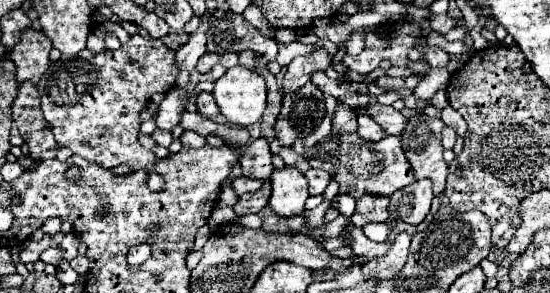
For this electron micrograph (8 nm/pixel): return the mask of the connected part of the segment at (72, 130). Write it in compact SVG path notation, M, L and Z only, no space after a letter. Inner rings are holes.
M131 35L129 41L123 43L117 51L107 51L107 49L105 49L105 51L101 51L101 53L93 53L93 51L89 51L89 49L83 49L83 51L77 53L75 57L61 55L61 59L55 61L55 63L51 63L49 69L43 73L43 77L39 79L37 91L39 91L39 97L41 97L43 115L45 115L47 123L49 123L49 127L51 127L51 131L53 131L55 141L57 141L59 147L69 147L75 155L85 157L85 159L91 159L91 161L95 161L95 163L99 163L99 165L103 165L103 167L117 167L117 165L121 165L121 163L127 163L127 165L131 165L133 169L149 169L149 171L151 171L157 157L155 157L155 153L151 153L149 149L145 149L145 147L139 143L139 139L137 139L137 131L139 131L139 125L141 125L139 113L141 113L141 109L149 103L149 99L151 99L153 93L167 93L169 89L173 89L173 87L175 87L175 77L177 77L175 51L171 51L169 47L165 47L165 43L163 43L161 39L143 39L141 35Z

